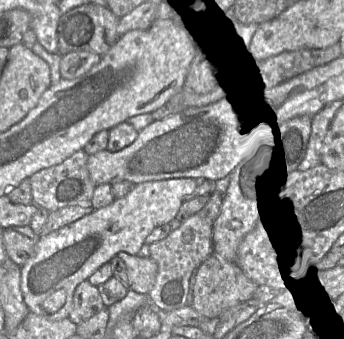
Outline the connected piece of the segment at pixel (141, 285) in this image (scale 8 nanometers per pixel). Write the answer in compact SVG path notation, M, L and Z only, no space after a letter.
M119 252L117 256L124 261L127 267L129 289L148 294L154 285L158 271L156 261L150 257L131 255L126 252Z

